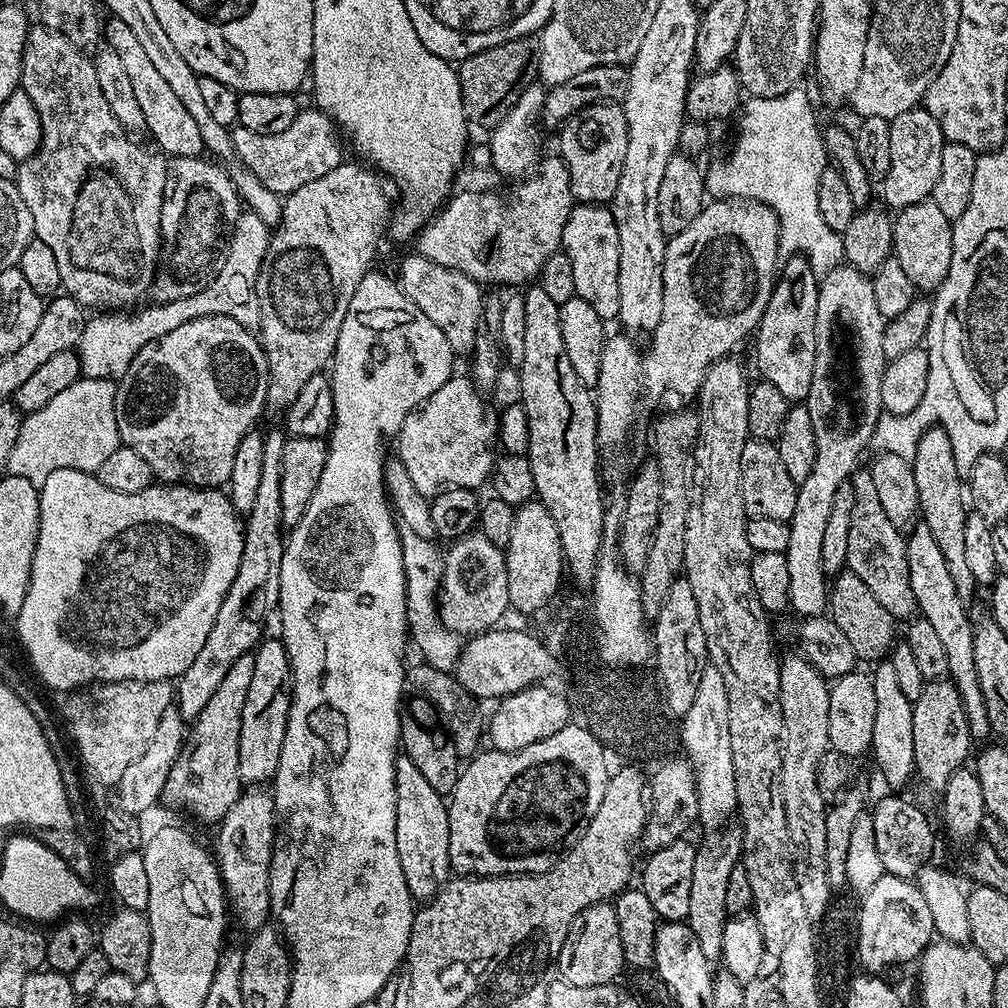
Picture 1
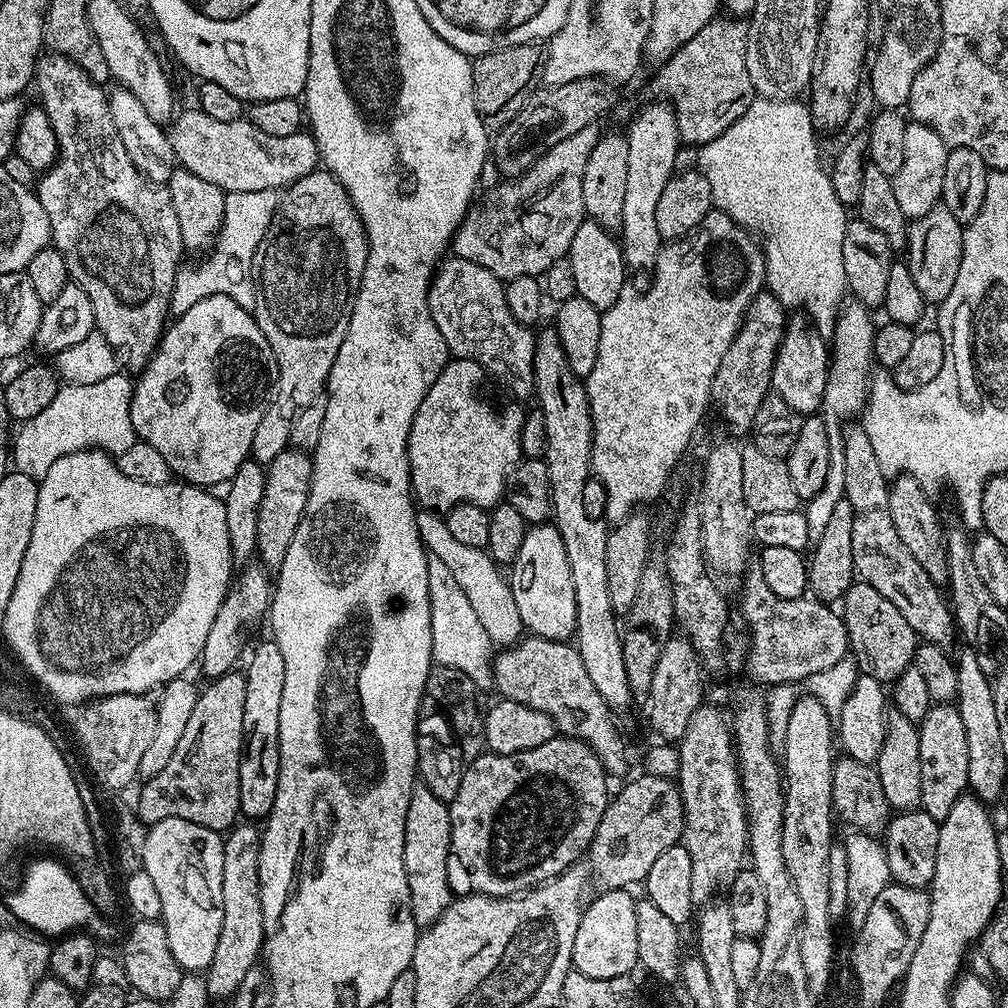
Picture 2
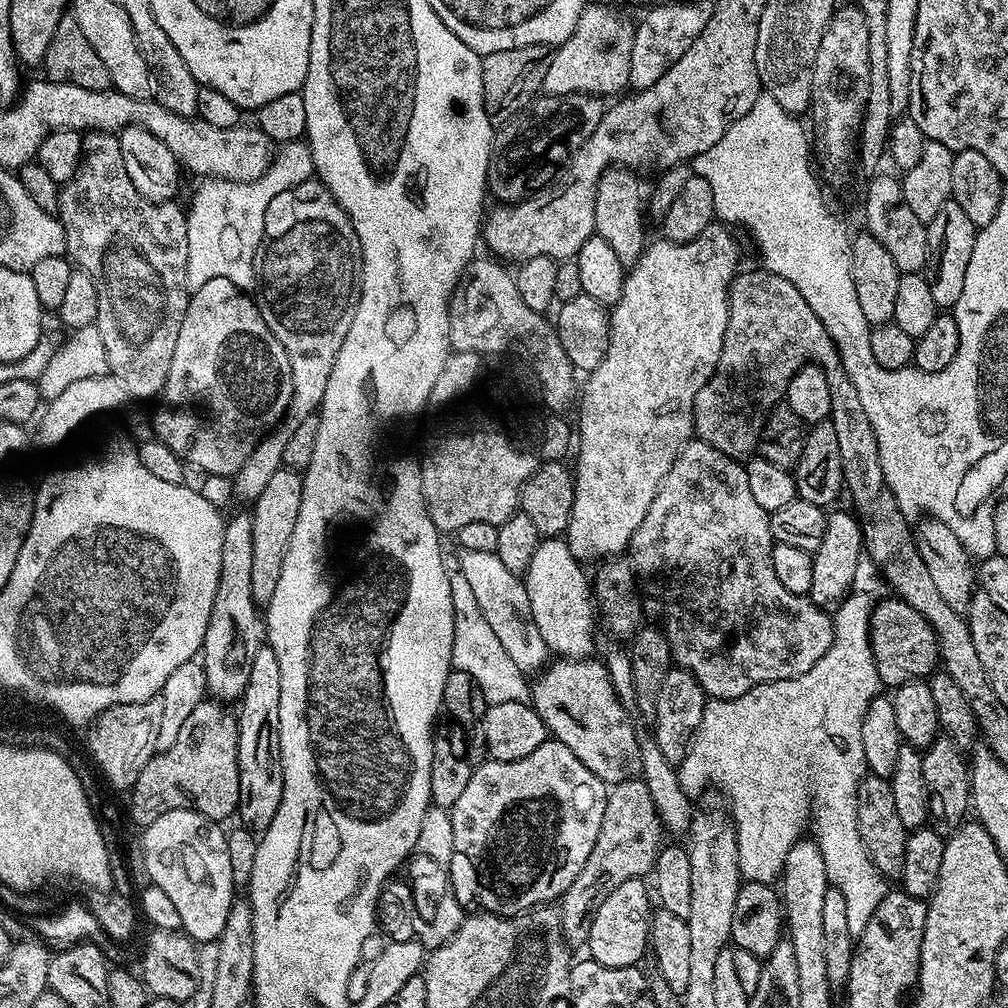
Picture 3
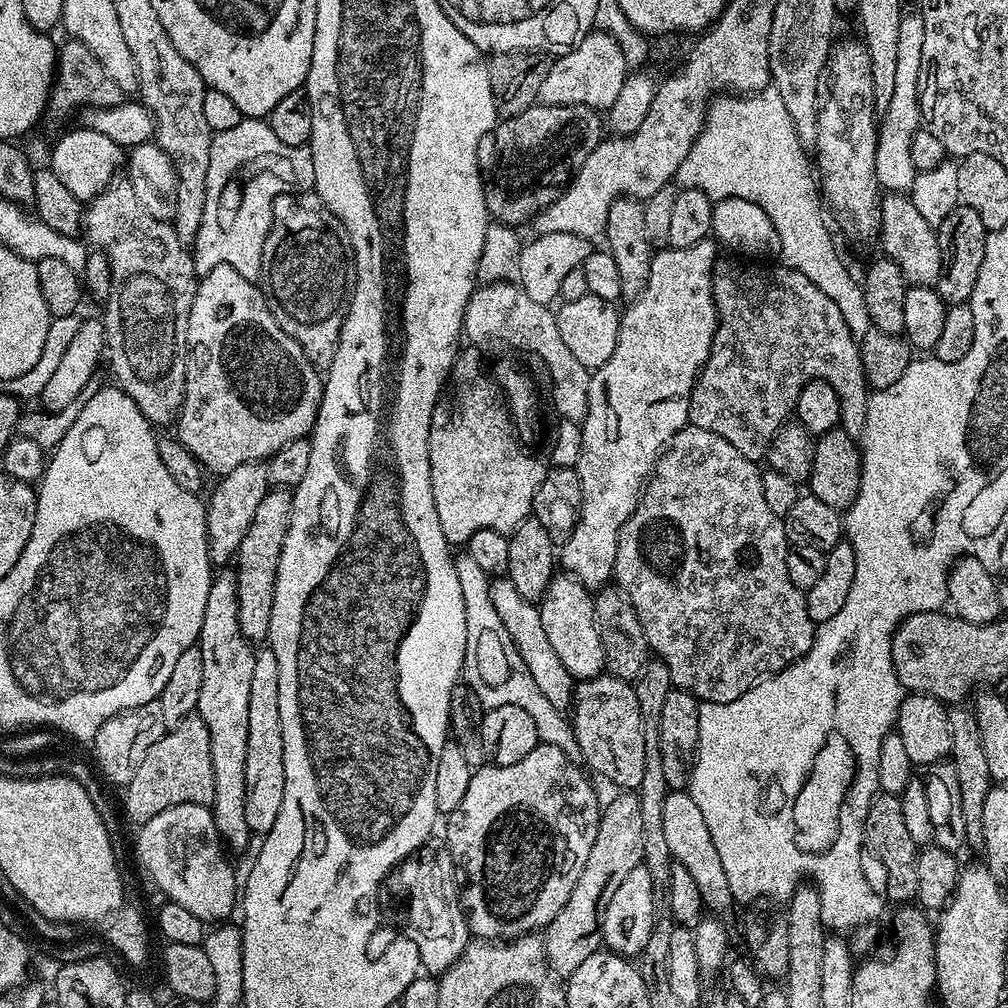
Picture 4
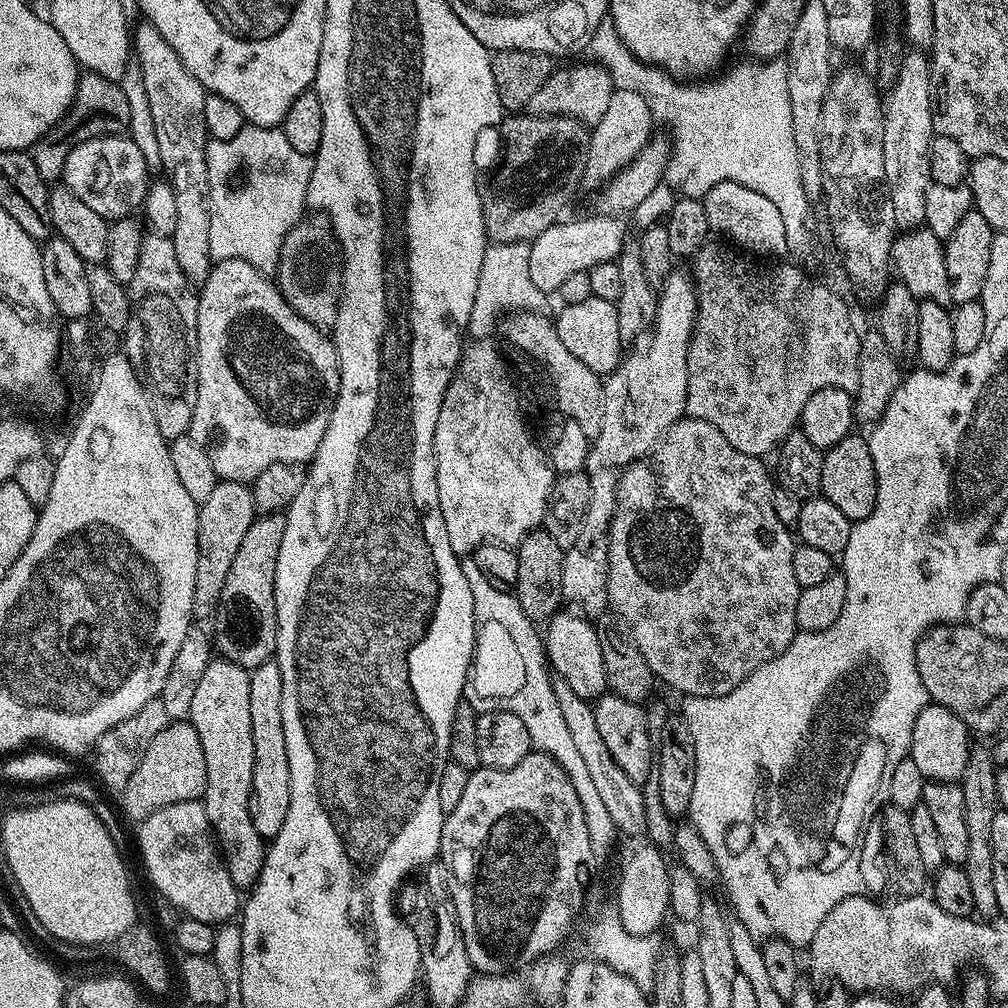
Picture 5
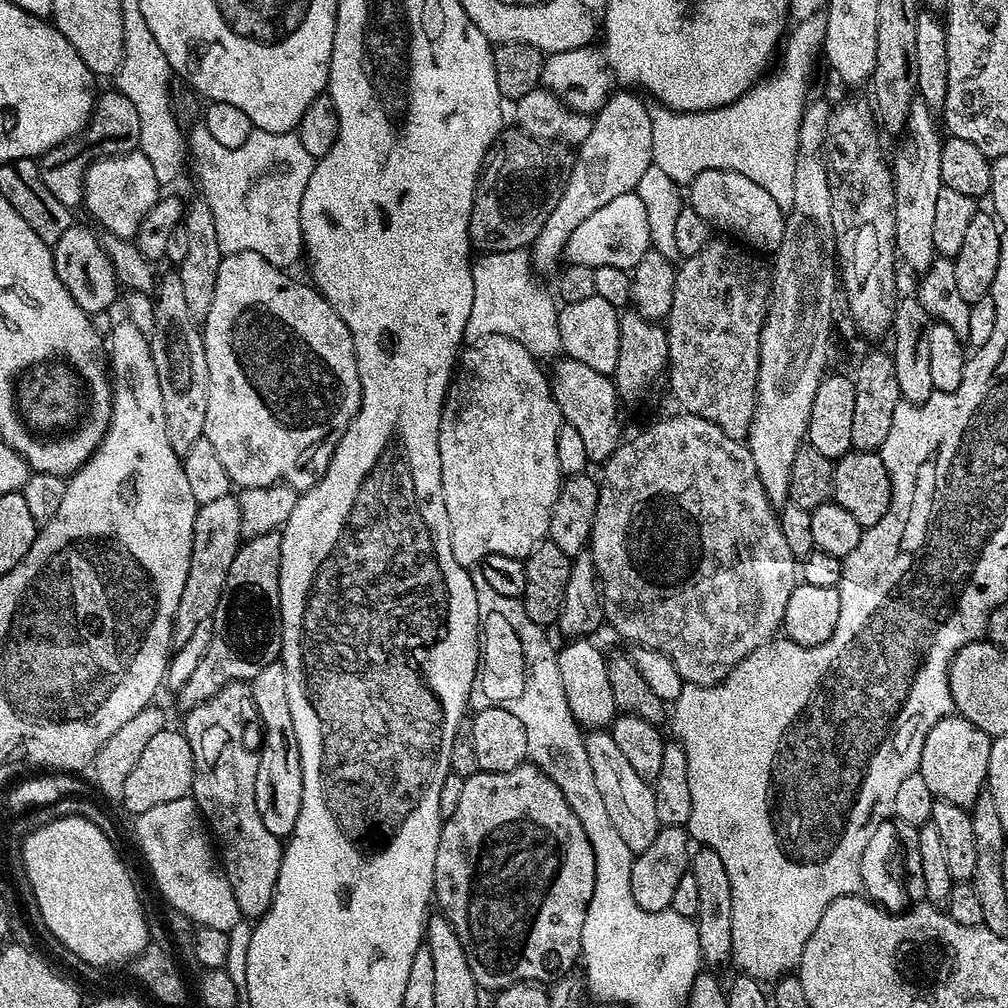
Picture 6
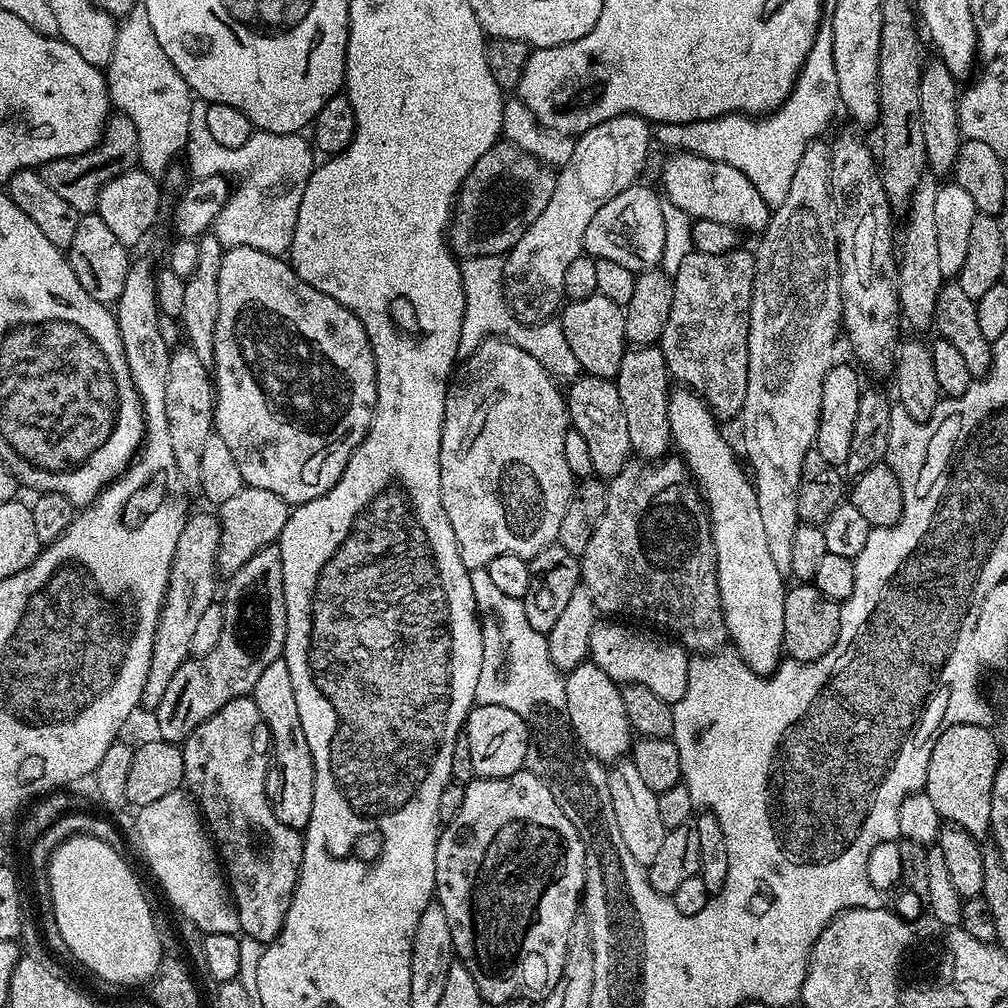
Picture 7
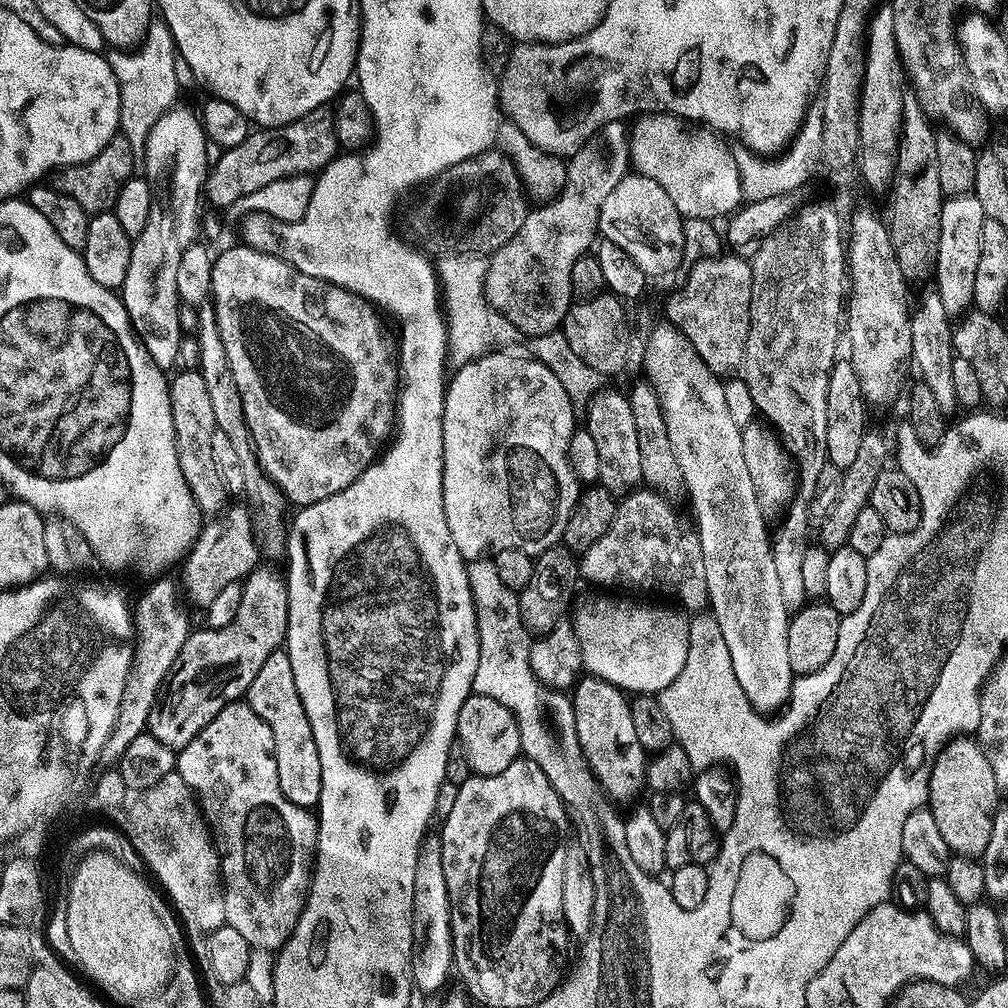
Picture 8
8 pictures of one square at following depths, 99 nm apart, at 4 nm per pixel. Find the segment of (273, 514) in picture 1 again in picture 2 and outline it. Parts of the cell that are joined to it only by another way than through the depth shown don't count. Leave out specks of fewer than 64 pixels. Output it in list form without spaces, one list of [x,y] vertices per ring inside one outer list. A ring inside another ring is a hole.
[[[244,566],[239,569],[233,579],[228,593],[224,595],[222,606],[218,606],[218,614],[214,614],[214,626],[210,626],[210,634],[206,634],[206,646],[202,646],[198,668],[208,675],[209,681],[217,680],[227,672],[233,671],[240,660],[240,651],[244,648],[244,639],[260,624],[260,619],[267,617],[272,603],[274,591],[273,581],[263,567]]]

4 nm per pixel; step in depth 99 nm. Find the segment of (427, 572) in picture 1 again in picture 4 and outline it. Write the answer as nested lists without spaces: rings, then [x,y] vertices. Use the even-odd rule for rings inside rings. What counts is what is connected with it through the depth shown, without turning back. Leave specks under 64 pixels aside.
[[[467,554],[455,557],[458,582],[462,585],[462,602],[466,602],[466,654],[464,655],[463,683],[471,686],[474,694],[482,698],[482,702],[488,708],[497,708],[513,704],[522,706],[530,718],[534,718],[534,726],[538,726],[538,738],[541,744],[553,744],[558,750],[566,753],[571,760],[581,759],[580,747],[574,738],[574,732],[569,717],[563,711],[550,702],[542,690],[534,684],[534,678],[530,676],[530,670],[526,668],[526,662],[522,660],[522,654],[518,652],[518,646],[514,644],[514,638],[510,638],[510,630],[502,626],[502,618],[498,618],[498,610],[490,602],[490,590],[488,585],[490,577],[477,566],[474,558]]]

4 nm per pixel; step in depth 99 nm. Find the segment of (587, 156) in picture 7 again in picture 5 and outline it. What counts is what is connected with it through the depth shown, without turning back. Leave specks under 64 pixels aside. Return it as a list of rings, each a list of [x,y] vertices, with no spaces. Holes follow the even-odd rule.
[[[634,90],[613,91],[606,114],[598,118],[598,122],[591,125],[590,150],[586,154],[586,170],[584,171],[583,187],[599,190],[620,173],[631,160],[653,139],[652,123],[654,117],[650,106],[646,106],[645,100]]]

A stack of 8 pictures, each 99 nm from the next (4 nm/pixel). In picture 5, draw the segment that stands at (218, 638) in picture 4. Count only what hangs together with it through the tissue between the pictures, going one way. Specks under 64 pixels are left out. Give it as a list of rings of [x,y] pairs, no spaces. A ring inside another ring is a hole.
[[[213,658],[206,666],[206,674],[202,674],[202,679],[198,681],[198,687],[194,693],[193,700],[190,701],[190,710],[187,719],[194,726],[194,730],[198,730],[198,738],[202,738],[202,754],[206,758],[206,786],[204,787],[204,795],[202,803],[206,810],[206,818],[212,823],[212,831],[224,832],[224,804],[236,804],[236,808],[240,808],[240,804],[252,803],[252,771],[254,770],[254,729],[250,727],[250,672],[249,669],[238,666],[234,662],[223,658]]]

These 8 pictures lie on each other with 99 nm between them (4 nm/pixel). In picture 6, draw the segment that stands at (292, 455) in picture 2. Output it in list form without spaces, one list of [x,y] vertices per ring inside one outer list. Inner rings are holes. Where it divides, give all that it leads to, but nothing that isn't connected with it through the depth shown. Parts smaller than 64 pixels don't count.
[[[279,531],[249,536],[241,543],[234,554],[234,562],[230,562],[230,574],[226,574],[226,591],[218,602],[216,612],[212,616],[212,637],[210,646],[198,662],[194,675],[186,682],[186,686],[178,689],[181,709],[187,710],[214,698],[222,686],[232,684],[236,680],[251,682],[266,666],[280,660],[280,643],[282,642],[282,626],[280,625],[280,559],[282,558],[282,535]]]

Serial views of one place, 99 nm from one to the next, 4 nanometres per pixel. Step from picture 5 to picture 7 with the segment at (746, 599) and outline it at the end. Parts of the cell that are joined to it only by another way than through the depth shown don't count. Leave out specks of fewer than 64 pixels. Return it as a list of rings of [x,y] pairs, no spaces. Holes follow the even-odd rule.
[[[668,459],[640,462],[644,464],[630,462],[617,476],[607,481],[608,501],[605,513],[594,526],[585,552],[578,557],[580,579],[597,613],[629,612],[632,616],[648,615],[650,619],[673,628],[676,631],[675,639],[689,653],[712,654],[729,643],[724,611],[720,609],[712,525],[708,522],[706,505],[699,491],[694,490],[690,483],[690,473],[683,459]]]

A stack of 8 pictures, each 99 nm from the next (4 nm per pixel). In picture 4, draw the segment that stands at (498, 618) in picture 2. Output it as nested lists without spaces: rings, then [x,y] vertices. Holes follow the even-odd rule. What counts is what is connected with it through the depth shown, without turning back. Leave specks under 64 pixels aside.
[[[506,578],[493,579],[488,589],[490,602],[494,610],[498,610],[498,618],[502,618],[502,626],[510,630],[510,638],[514,638],[514,644],[518,646],[518,652],[522,654],[522,660],[526,662],[526,668],[530,670],[530,676],[534,678],[538,690],[542,690],[546,702],[561,710],[571,709],[574,677],[570,674],[570,670],[566,670],[566,666],[562,666],[562,658],[558,658],[550,637],[546,635],[546,626],[542,626],[539,607],[533,601],[522,598],[522,594],[518,594],[518,590],[514,587],[514,582]]]

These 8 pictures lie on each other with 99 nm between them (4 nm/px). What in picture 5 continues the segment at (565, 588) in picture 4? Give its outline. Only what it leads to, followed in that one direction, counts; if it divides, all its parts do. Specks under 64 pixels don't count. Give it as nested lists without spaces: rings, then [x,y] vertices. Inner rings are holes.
[[[561,610],[547,621],[546,628],[548,636],[546,632],[543,642],[549,665],[555,675],[569,683],[578,698],[592,702],[605,695],[608,683],[606,666],[602,663],[602,642],[596,633],[597,625],[575,611]]]

